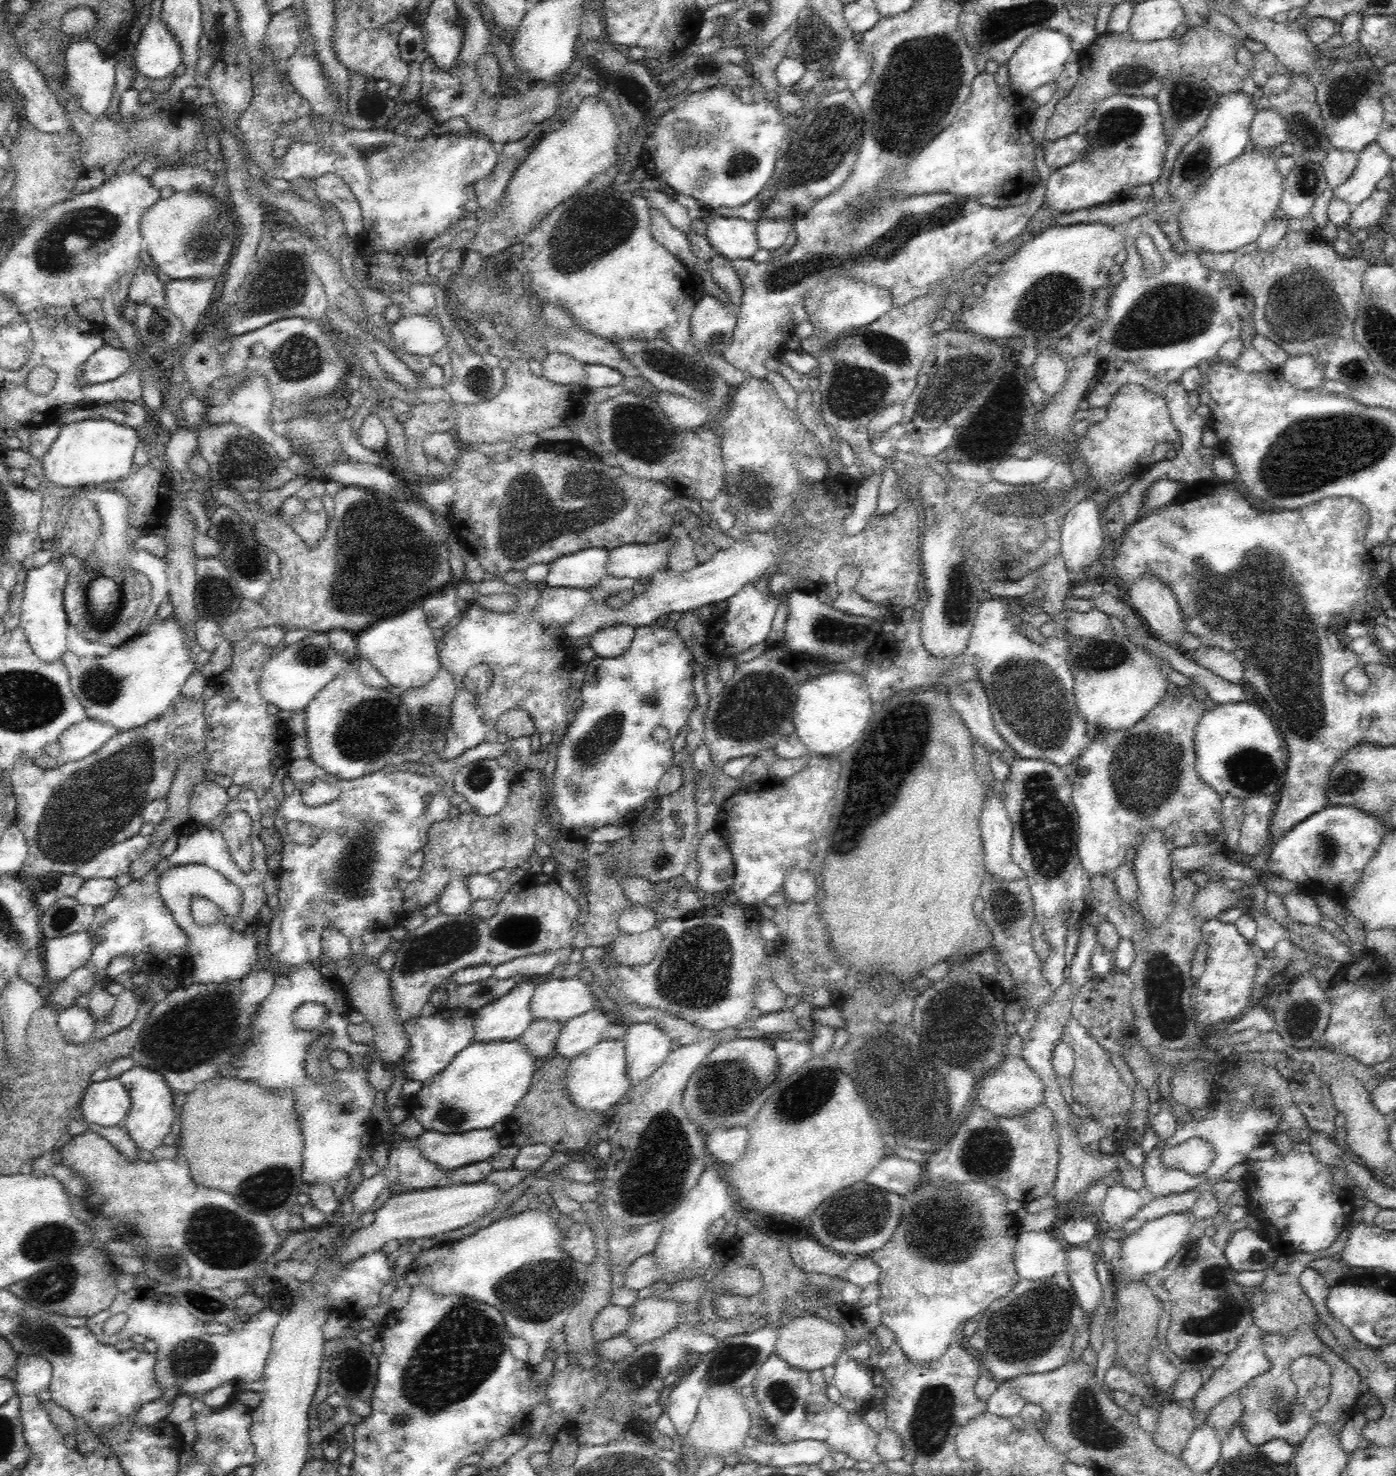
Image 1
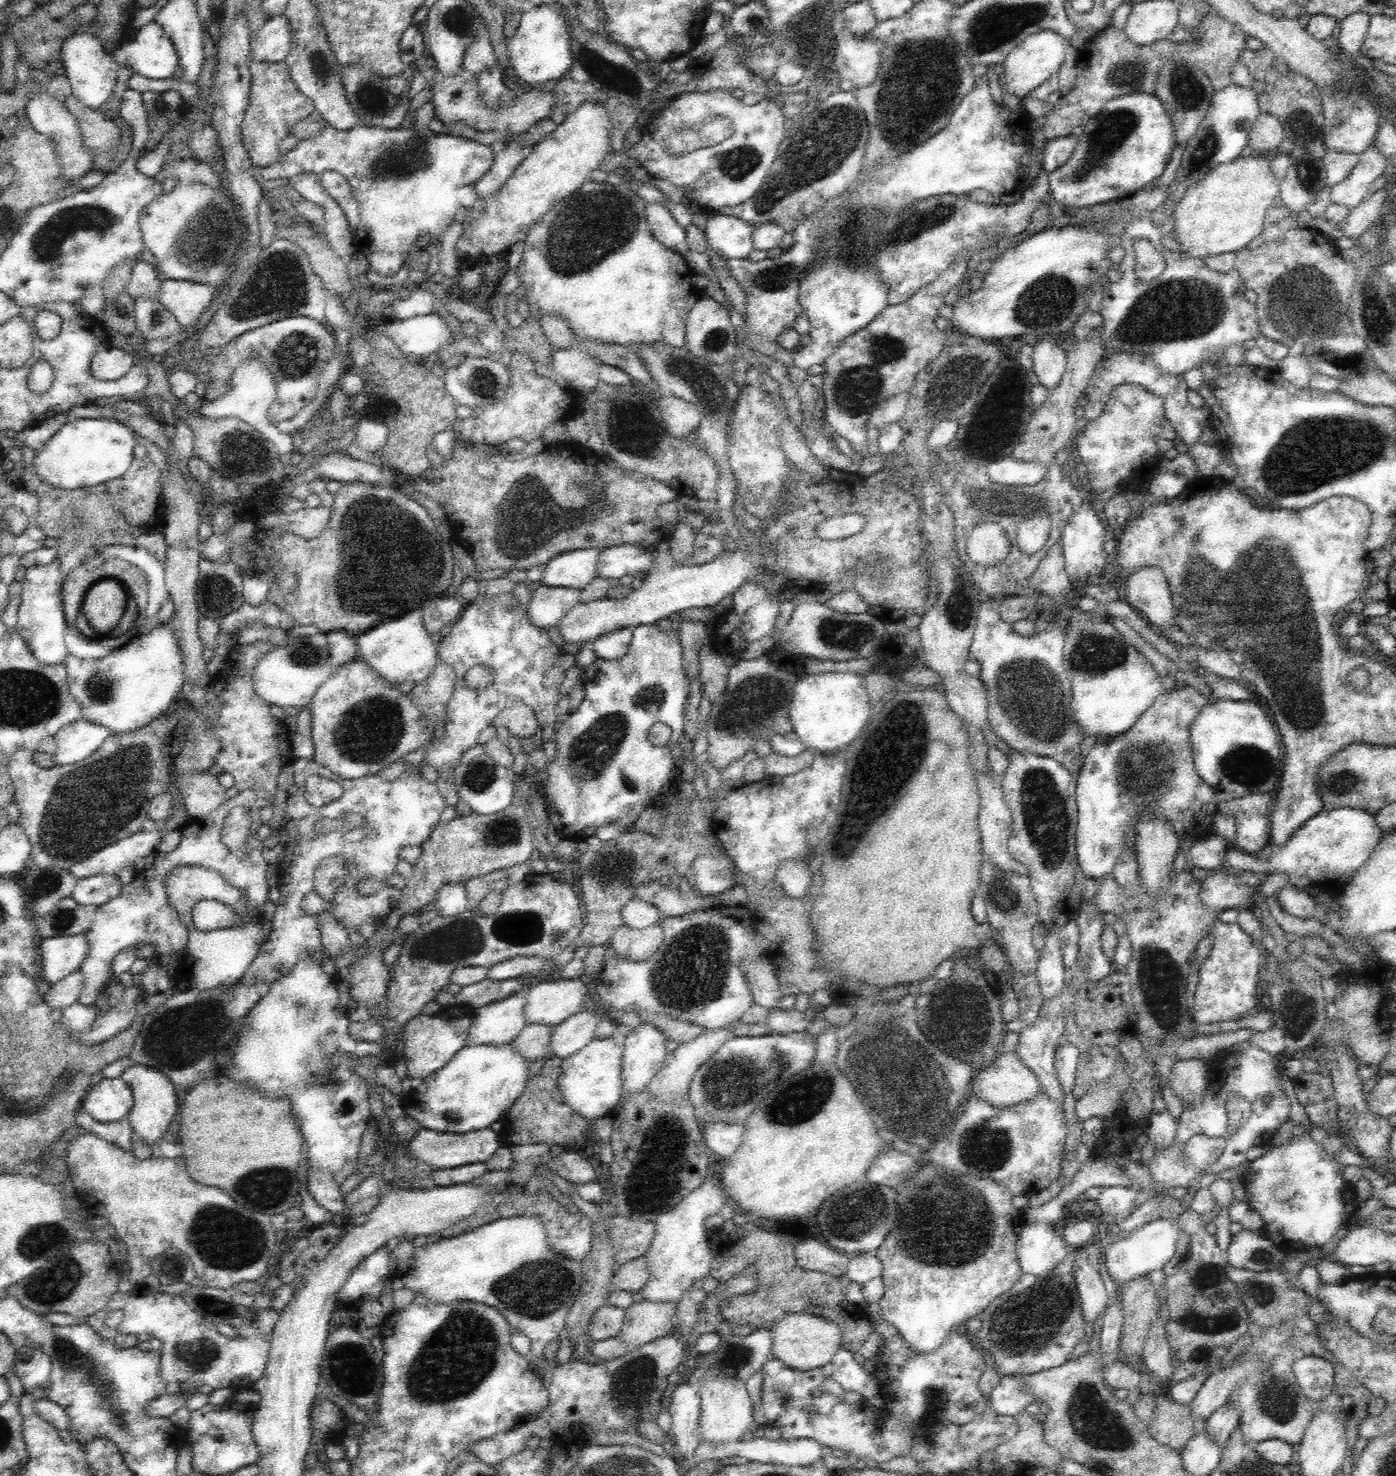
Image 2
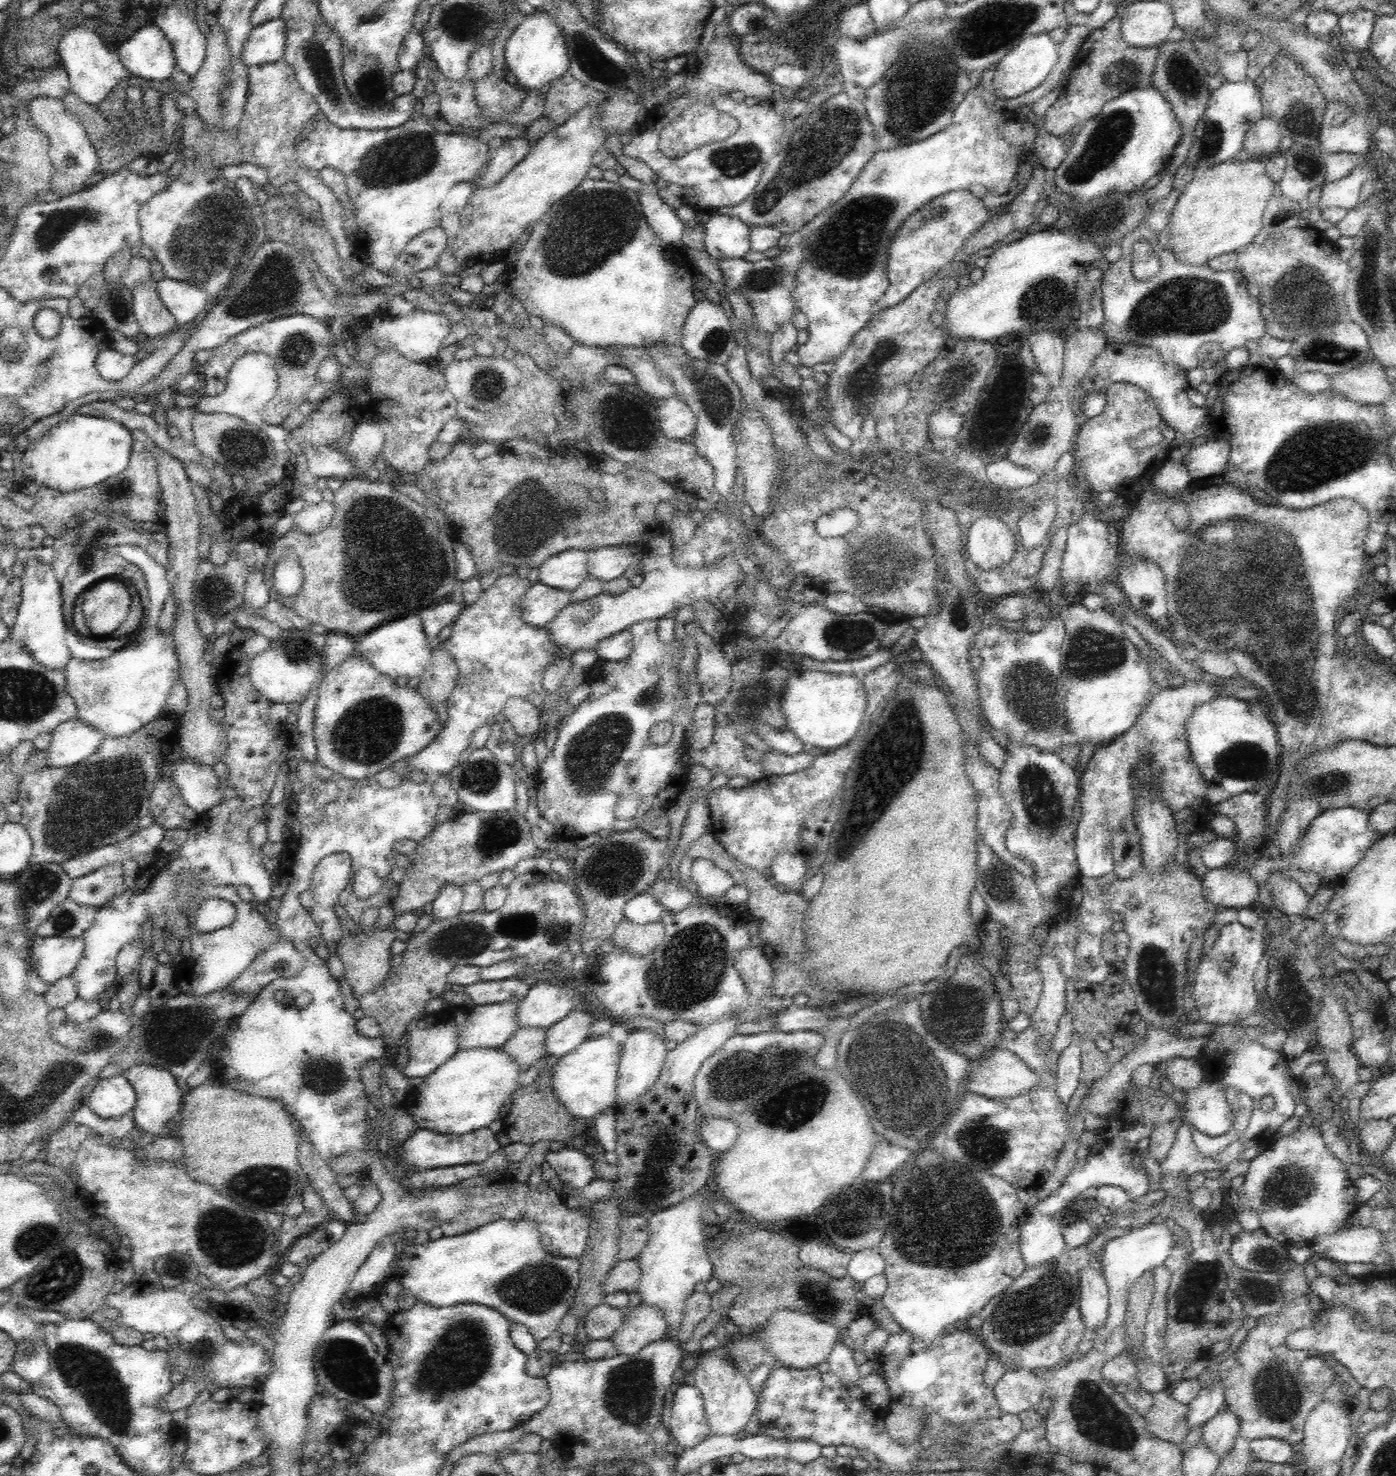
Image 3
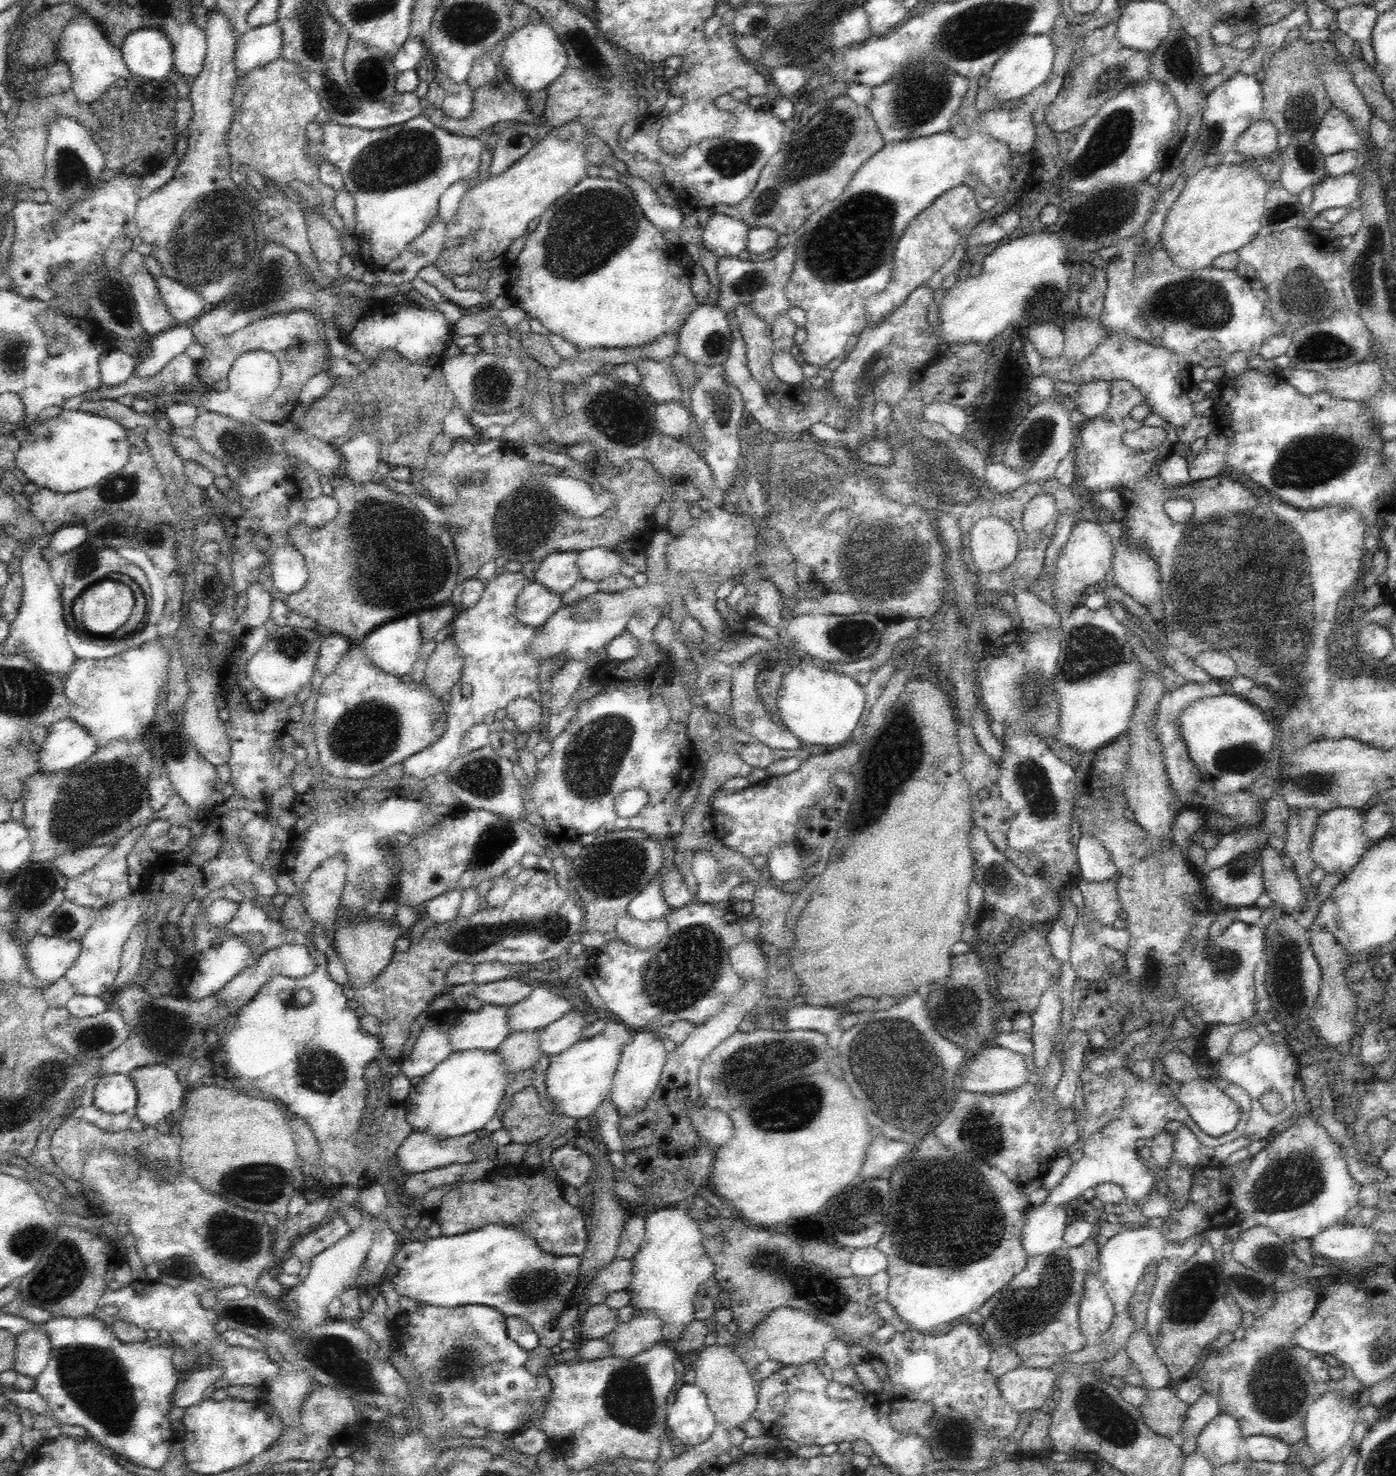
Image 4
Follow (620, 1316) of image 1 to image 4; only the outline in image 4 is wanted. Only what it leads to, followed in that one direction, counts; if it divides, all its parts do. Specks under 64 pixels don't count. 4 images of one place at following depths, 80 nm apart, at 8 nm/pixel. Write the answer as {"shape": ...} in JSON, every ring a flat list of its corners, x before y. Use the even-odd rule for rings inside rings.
{"shape":[[606,1303,593,1304,580,1313,577,1331,588,1339,602,1339,617,1324,617,1310,608,1307]]}

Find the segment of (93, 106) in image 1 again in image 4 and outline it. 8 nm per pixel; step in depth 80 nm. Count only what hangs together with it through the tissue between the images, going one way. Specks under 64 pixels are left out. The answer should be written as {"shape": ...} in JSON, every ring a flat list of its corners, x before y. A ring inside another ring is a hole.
{"shape":[[85,12,72,18,72,21,64,26,58,38,56,47,58,58,69,64,69,69,72,71,71,90,82,105,94,102,118,78,132,78,120,47,112,46,106,36,101,23]]}

